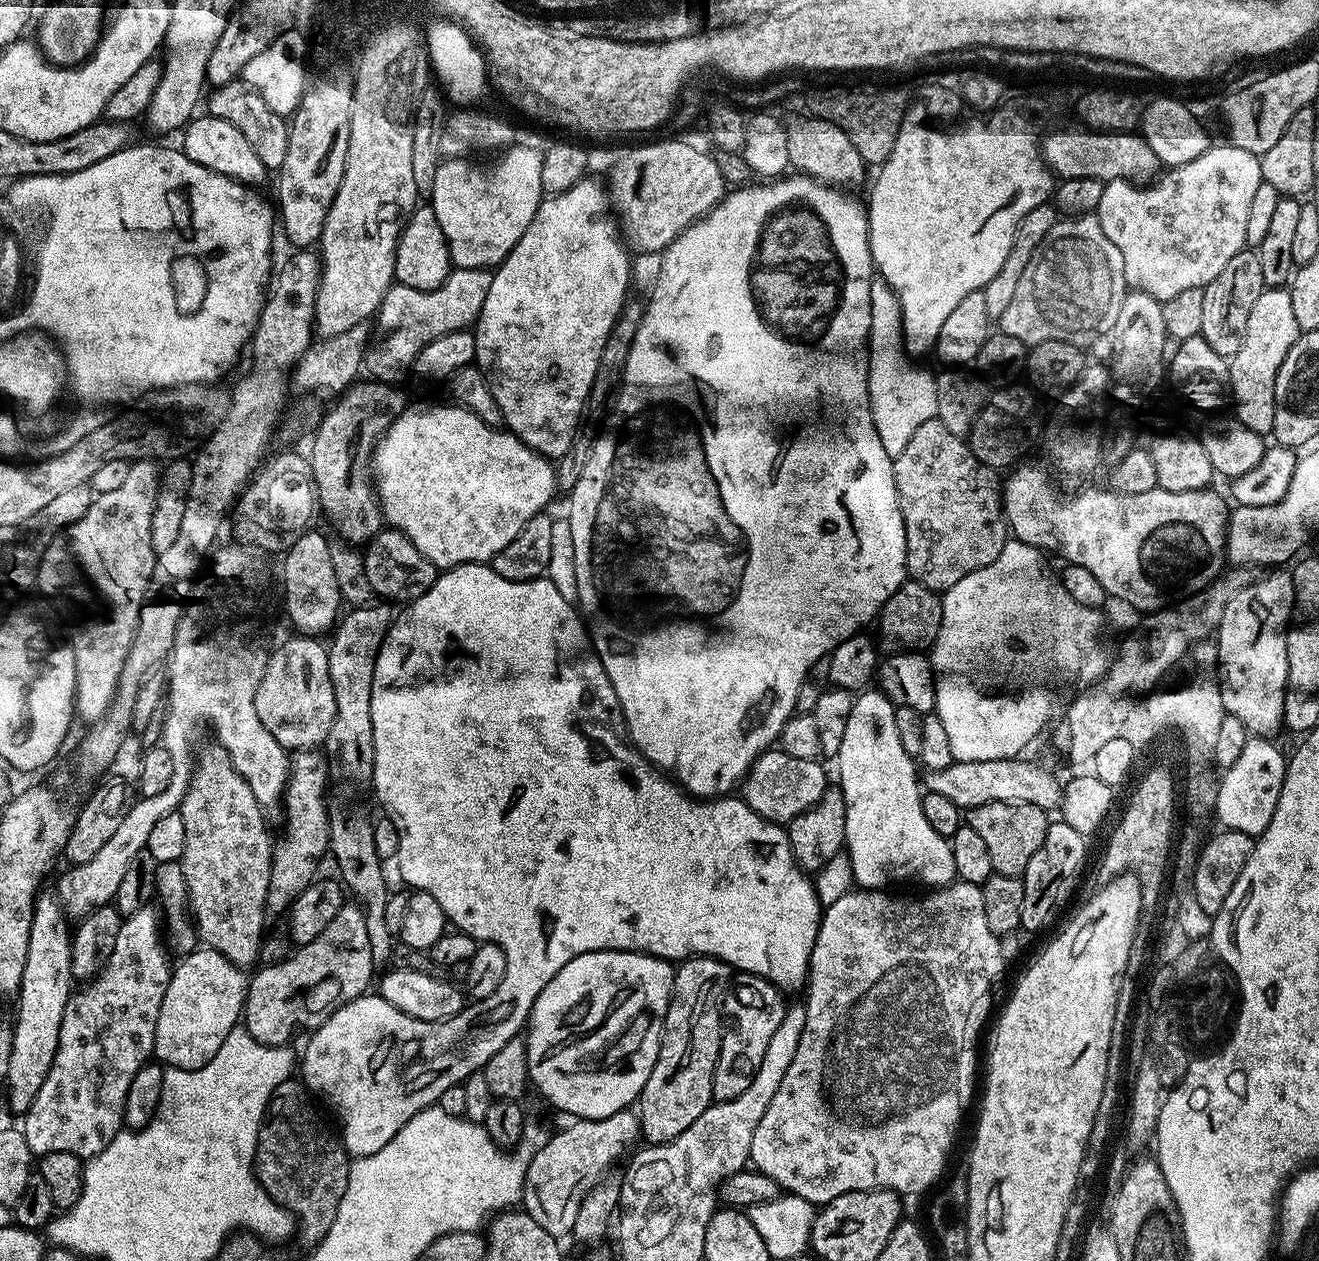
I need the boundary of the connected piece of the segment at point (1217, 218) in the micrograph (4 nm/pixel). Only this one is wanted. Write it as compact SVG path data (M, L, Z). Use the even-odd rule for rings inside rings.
M1231 142L1223 143L1217 148L1216 145L1209 146L1194 158L1194 162L1167 169L1147 186L1131 180L1109 180L1105 183L1102 202L1098 202L1095 216L1102 224L1103 233L1122 254L1125 282L1129 289L1150 294L1150 298L1161 302L1175 298L1182 290L1203 289L1222 274L1234 254L1245 251L1246 221L1254 194L1262 182L1260 157Z

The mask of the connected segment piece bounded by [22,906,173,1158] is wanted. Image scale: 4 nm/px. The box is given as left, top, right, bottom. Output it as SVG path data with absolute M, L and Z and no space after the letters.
M152 906L138 910L121 923L118 942L114 942L114 950L104 961L98 975L73 991L62 1014L62 1030L58 1030L58 1050L54 1054L50 1074L46 1074L46 1082L42 1082L38 1098L34 1098L30 1110L22 1116L26 1146L30 1146L33 1157L65 1152L91 1158L106 1150L108 1143L122 1131L126 1090L130 1090L134 1074L138 1074L138 1070L149 1063L153 1055L155 1023L158 1022L163 995L173 971L173 965L168 964L167 951L161 913Z

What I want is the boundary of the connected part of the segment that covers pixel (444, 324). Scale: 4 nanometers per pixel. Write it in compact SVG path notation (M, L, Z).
M453 267L438 290L414 290L405 284L393 283L374 317L374 335L364 353L364 368L372 375L369 377L376 382L396 384L406 376L414 358L418 358L418 350L422 350L426 342L434 342L434 338L442 334L471 329L480 317L491 281L492 272L487 268Z

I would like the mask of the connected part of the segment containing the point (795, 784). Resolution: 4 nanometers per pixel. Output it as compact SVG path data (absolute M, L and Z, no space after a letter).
M779 750L761 752L744 775L742 798L750 810L762 818L781 826L787 825L788 821L798 818L798 814L810 810L810 806L814 806L814 802L818 802L818 798L822 798L824 791L830 787L830 780L820 763L819 759L793 758L791 754Z

